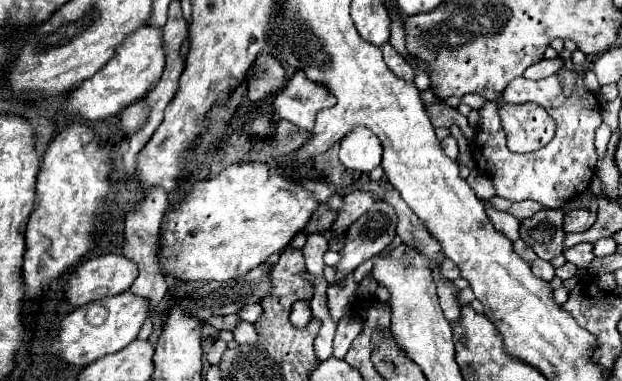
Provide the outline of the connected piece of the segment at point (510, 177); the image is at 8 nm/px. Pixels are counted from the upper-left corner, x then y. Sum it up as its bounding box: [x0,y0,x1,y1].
[471,67,603,209]

